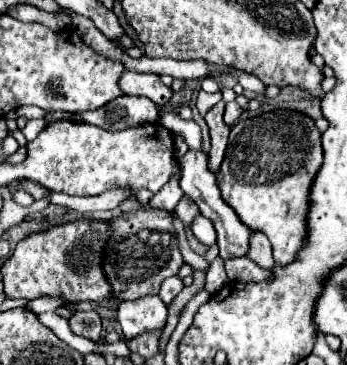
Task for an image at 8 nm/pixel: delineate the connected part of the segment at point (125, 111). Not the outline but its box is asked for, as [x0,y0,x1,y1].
[73,96,157,130]

